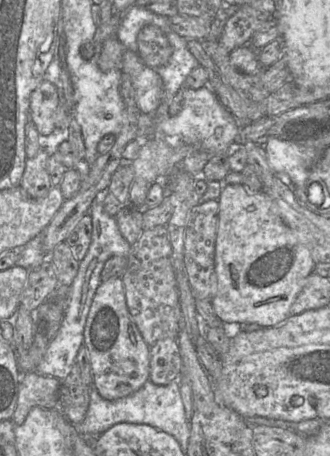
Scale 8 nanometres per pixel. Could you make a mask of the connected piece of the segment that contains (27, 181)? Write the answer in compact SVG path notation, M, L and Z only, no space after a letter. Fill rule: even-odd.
M40 148L36 156L26 160L20 186L33 199L45 197L52 188L50 176L46 170L49 157L50 155Z

